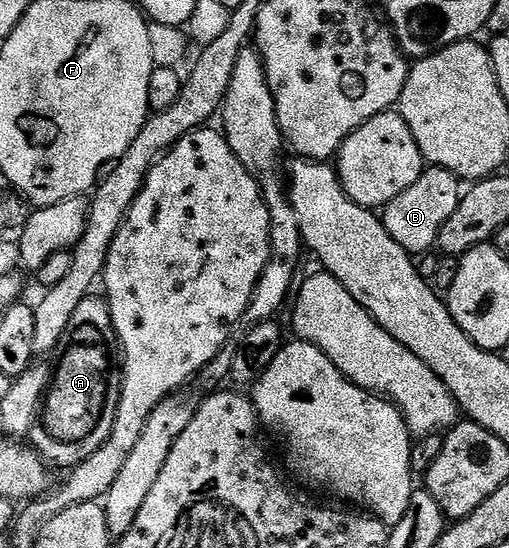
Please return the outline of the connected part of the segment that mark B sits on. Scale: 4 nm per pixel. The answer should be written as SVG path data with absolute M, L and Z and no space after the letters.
M428 167L397 198L393 198L382 209L381 219L387 227L387 232L400 244L406 252L412 254L427 254L436 247L441 226L459 209L461 188L460 177L444 168Z

